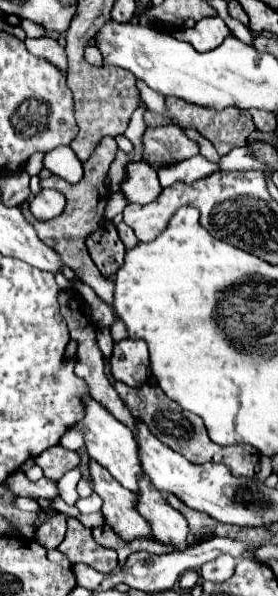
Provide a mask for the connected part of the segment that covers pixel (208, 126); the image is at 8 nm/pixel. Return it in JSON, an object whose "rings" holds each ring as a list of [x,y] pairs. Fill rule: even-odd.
{"rings":[[[168,97],[166,99],[166,115],[148,115],[144,113],[144,123],[148,127],[156,127],[156,125],[178,125],[182,129],[196,129],[202,137],[206,137],[218,151],[220,157],[228,155],[234,147],[244,147],[248,143],[250,133],[256,131],[256,125],[252,121],[252,115],[248,111],[238,111],[238,109],[224,109],[220,113],[212,111],[212,109],[204,109],[204,107],[194,107],[186,101]]]}

